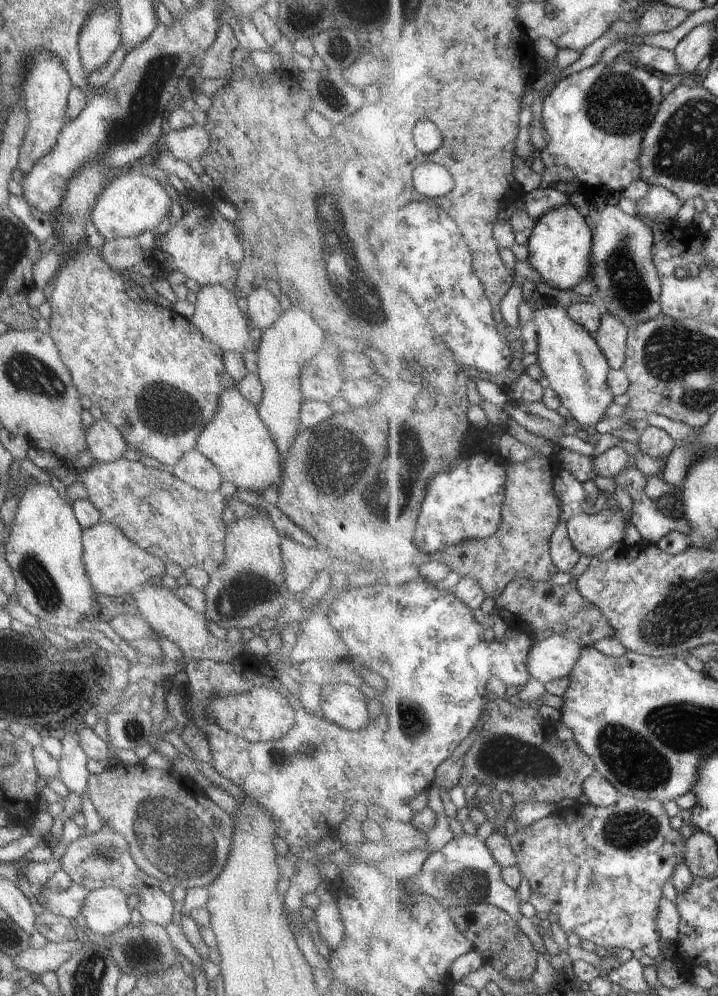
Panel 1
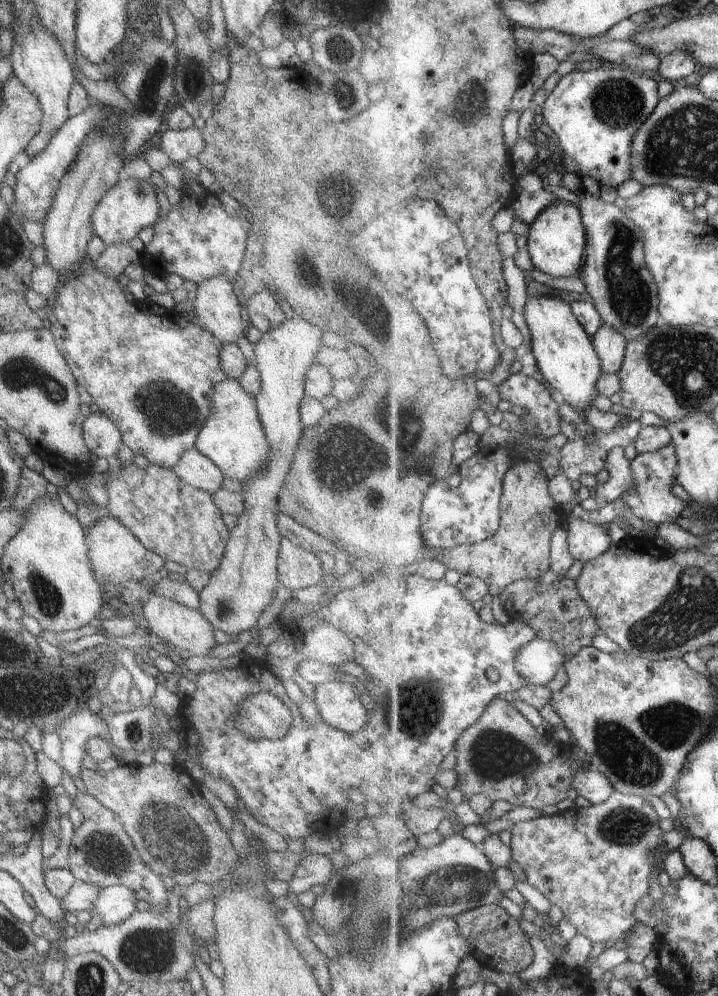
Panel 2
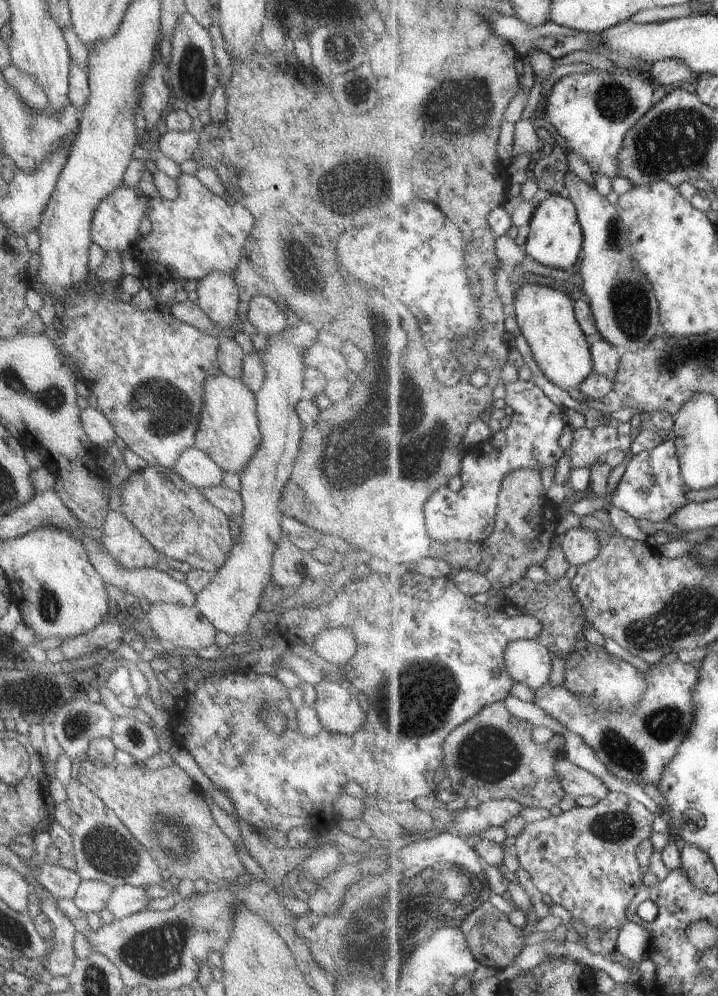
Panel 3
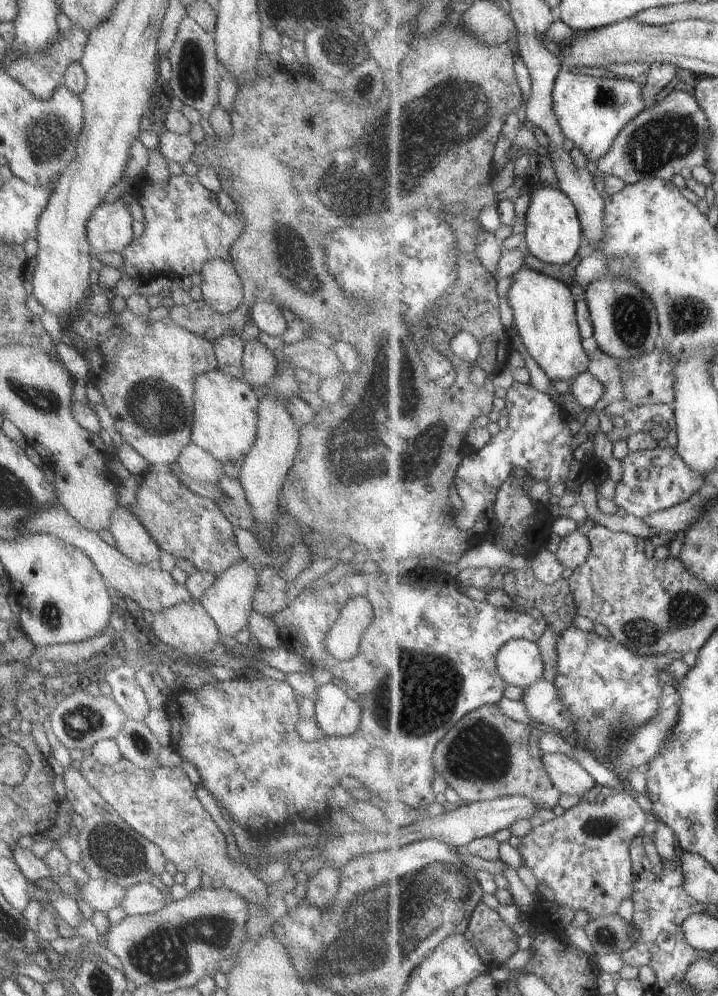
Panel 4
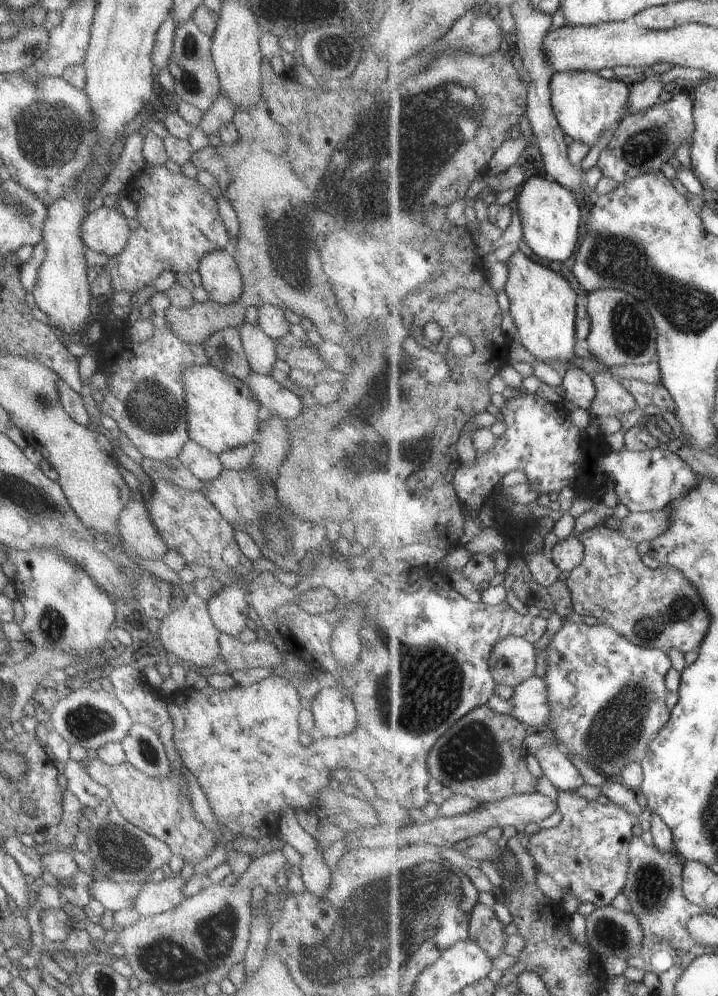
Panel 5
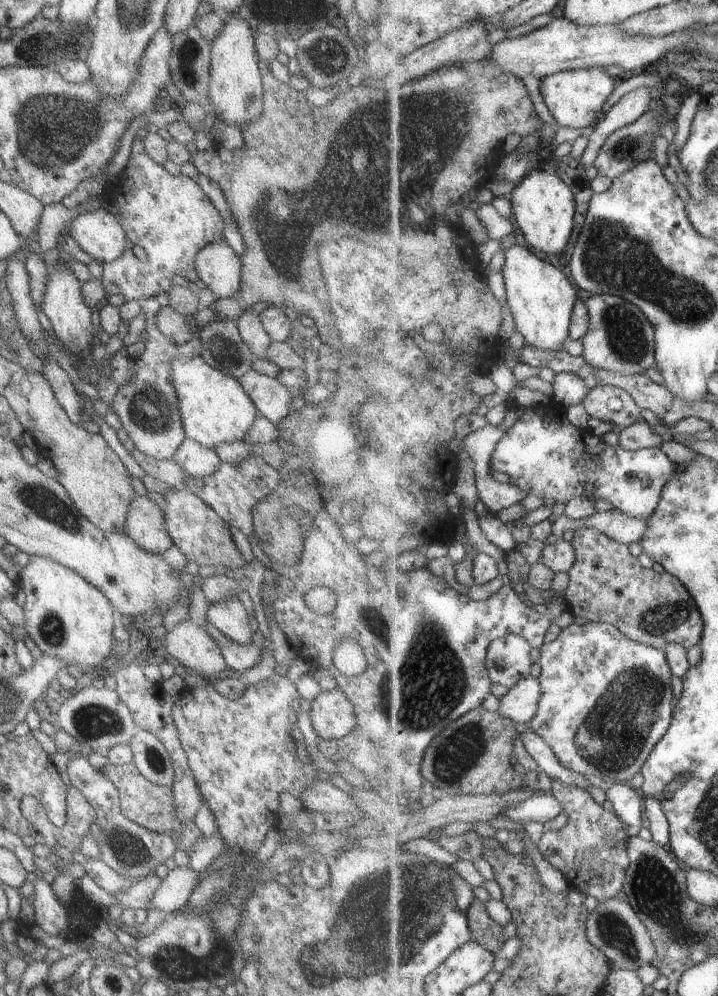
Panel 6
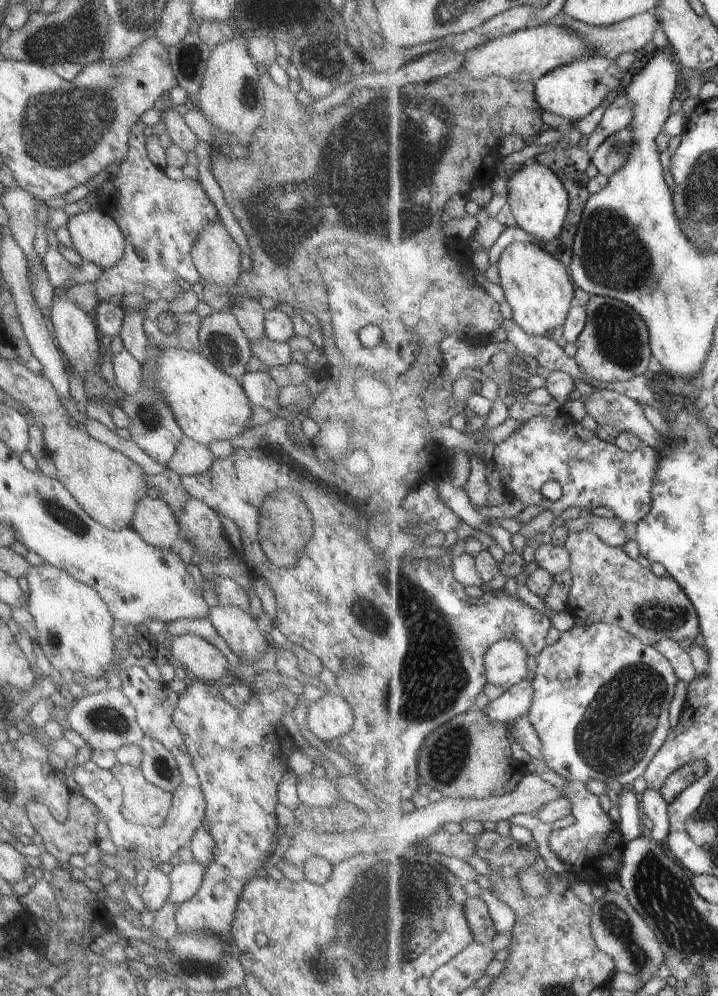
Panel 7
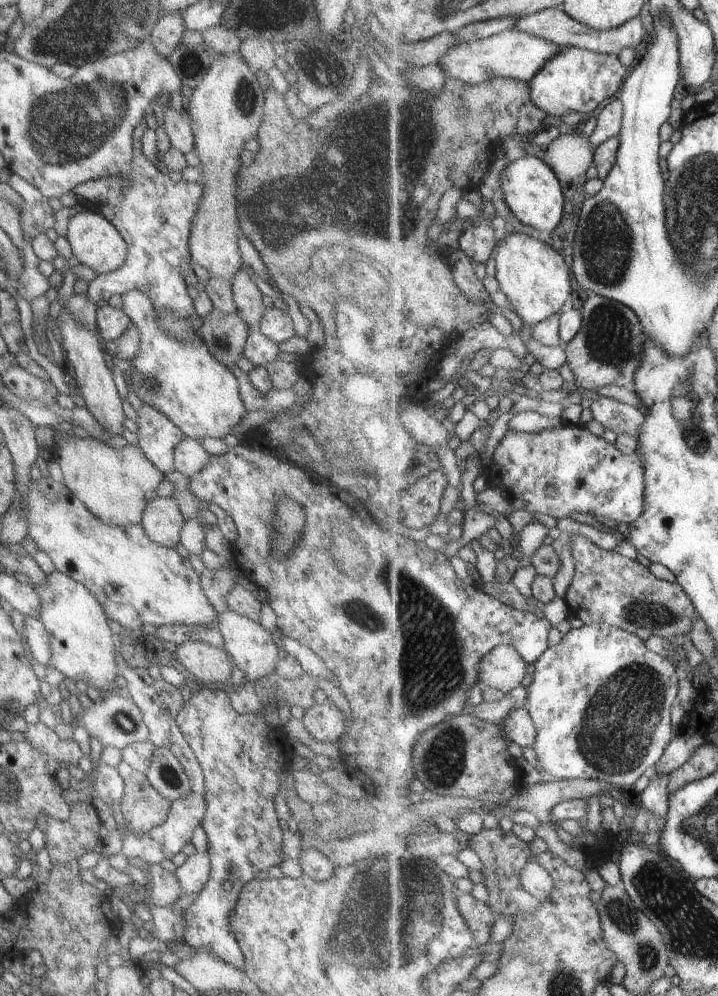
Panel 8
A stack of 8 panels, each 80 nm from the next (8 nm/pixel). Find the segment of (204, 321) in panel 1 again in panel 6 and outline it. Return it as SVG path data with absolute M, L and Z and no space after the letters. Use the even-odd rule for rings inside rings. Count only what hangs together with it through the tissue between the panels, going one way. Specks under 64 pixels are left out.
M223 239L205 244L193 258L193 269L218 301L239 290L240 262Z

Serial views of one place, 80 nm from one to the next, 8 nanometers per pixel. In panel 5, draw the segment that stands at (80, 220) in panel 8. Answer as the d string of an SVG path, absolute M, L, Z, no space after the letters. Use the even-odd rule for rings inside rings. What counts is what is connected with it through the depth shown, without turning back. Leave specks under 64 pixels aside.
M101 206L86 214L79 224L79 238L89 250L115 257L127 244L131 231L121 209L111 210Z

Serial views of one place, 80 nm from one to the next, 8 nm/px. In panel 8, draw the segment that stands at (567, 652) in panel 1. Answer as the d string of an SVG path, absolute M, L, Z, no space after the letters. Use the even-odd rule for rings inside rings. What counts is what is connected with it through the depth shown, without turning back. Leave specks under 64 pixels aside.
M501 645L480 662L478 682L501 690L505 695L529 680L527 662L515 646Z

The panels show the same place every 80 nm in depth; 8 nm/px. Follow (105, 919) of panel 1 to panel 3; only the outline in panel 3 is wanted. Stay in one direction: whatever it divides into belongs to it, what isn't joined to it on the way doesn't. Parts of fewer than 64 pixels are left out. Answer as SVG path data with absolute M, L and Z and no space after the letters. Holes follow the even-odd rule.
M129 885L115 886L111 890L111 896L105 902L105 908L112 914L113 920L130 916L135 912L144 910L149 902L143 888Z

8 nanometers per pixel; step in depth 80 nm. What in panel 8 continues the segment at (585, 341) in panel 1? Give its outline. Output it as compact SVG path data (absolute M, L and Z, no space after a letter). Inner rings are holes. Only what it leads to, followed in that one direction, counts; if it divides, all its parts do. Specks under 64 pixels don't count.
M512 230L498 239L496 250L494 276L511 308L524 324L534 326L569 307L569 295L575 290L575 287L571 288L569 265L565 264L565 257L548 243L547 238L543 244L543 240Z

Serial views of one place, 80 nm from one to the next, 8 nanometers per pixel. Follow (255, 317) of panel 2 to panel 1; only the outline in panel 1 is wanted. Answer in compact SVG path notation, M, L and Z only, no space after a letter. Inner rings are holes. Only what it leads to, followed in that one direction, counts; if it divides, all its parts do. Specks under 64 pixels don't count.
M256 287L247 294L247 314L246 319L249 325L258 328L260 331L266 330L281 314L278 298L275 298L269 289Z

